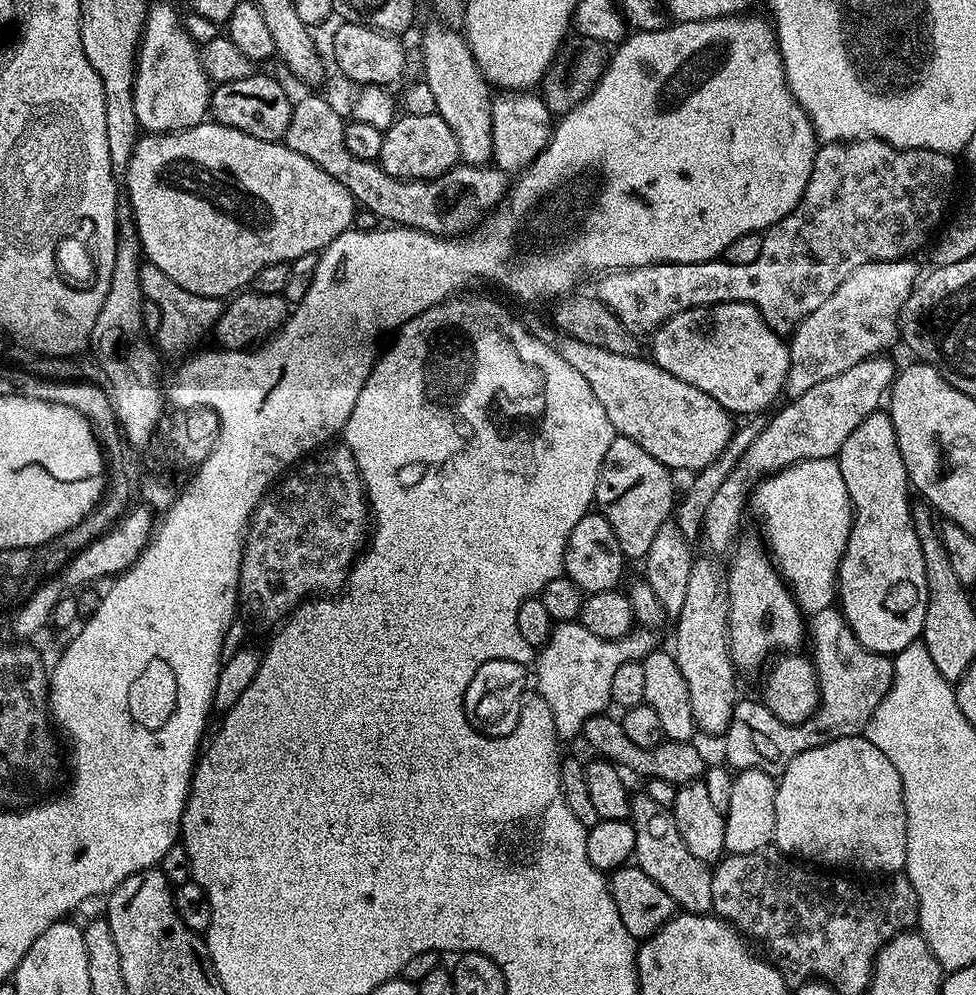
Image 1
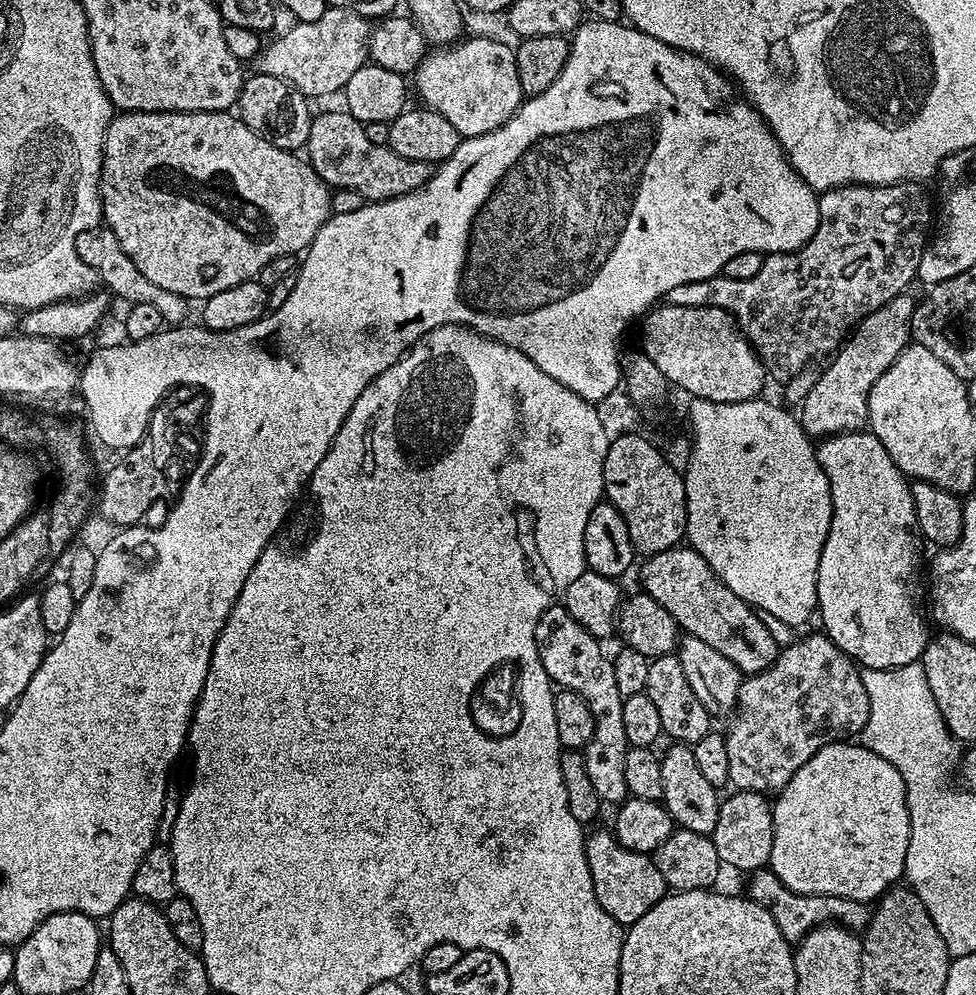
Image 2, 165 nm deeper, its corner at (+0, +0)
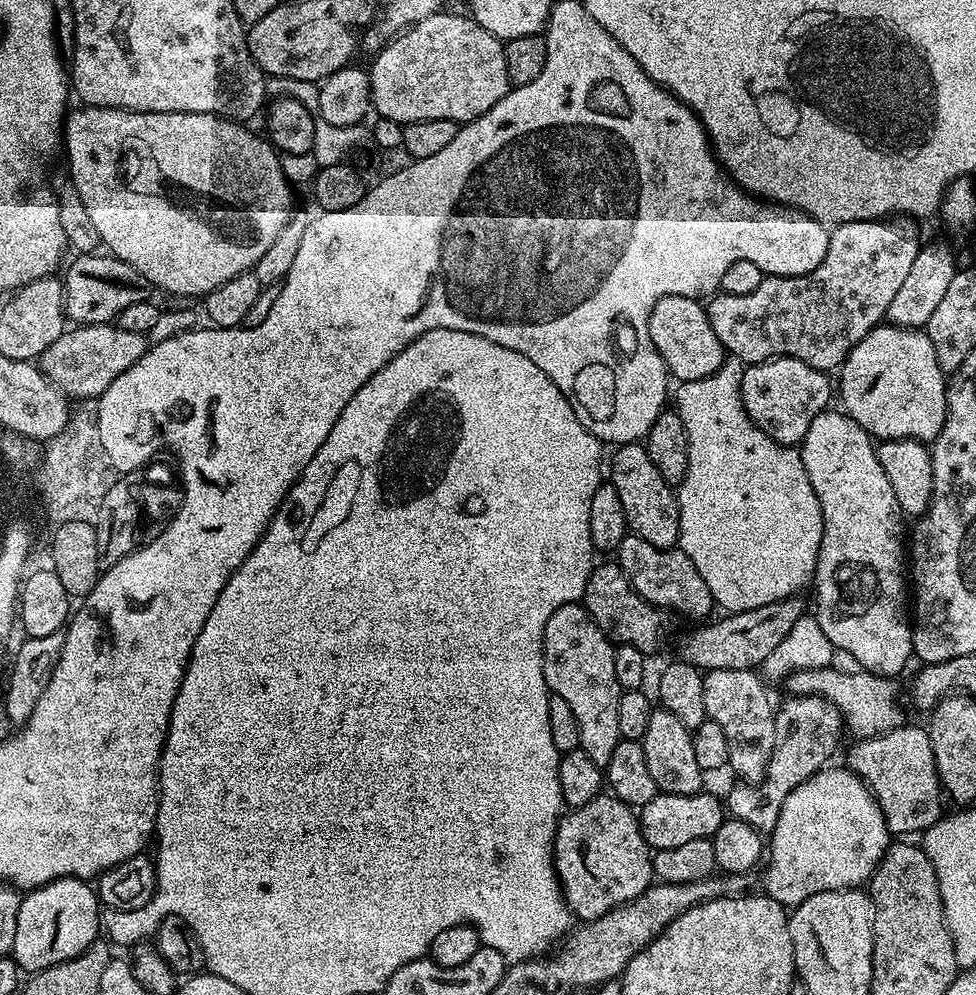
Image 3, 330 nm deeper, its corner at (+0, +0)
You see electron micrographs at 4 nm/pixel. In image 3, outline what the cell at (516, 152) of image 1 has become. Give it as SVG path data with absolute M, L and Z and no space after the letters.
M441 10L422 18L422 22L393 36L375 53L368 72L372 87L372 108L376 116L394 118L399 124L413 124L423 120L446 118L463 126L489 112L510 91L506 74L505 41L499 40L490 30L482 30L471 15L459 16L456 12Z

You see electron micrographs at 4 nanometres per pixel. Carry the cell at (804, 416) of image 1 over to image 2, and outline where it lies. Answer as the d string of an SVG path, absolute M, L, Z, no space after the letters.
M908 294L890 298L852 329L847 340L827 361L828 369L817 375L810 394L799 405L798 419L812 438L838 436L841 432L858 432L868 422L868 399L874 382L903 354L912 340L912 319L917 301Z

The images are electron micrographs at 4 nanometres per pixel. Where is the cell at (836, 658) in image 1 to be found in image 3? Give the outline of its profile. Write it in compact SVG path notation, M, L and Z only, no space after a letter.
M788 696L785 704L775 709L776 733L774 750L759 781L760 792L751 788L751 783L736 782L726 796L726 812L733 820L754 826L761 834L771 834L778 822L782 802L786 802L790 790L806 782L815 772L829 763L840 744L840 735L845 735L846 725L840 708L824 696Z

